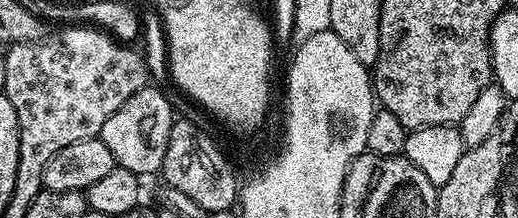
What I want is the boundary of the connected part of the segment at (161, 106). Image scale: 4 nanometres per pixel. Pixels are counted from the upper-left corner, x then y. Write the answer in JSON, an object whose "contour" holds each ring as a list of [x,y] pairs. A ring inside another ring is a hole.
{"contour":[[[147,85],[132,93],[108,121],[104,121],[104,129],[100,138],[108,145],[117,166],[128,169],[140,177],[157,176],[164,165],[164,153],[168,153],[168,133],[176,122],[176,114],[170,108],[166,95],[157,91],[153,85]]]}

